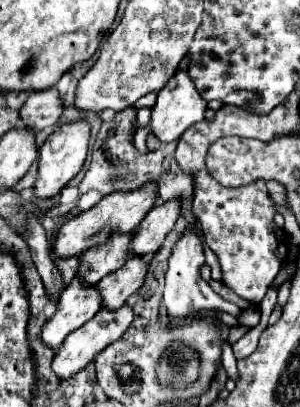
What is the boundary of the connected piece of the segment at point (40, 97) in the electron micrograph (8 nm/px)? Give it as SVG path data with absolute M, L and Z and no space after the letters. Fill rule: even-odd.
M56 89L30 93L30 97L26 99L26 103L20 109L20 125L38 133L44 127L54 125L60 119L62 109L64 105Z

